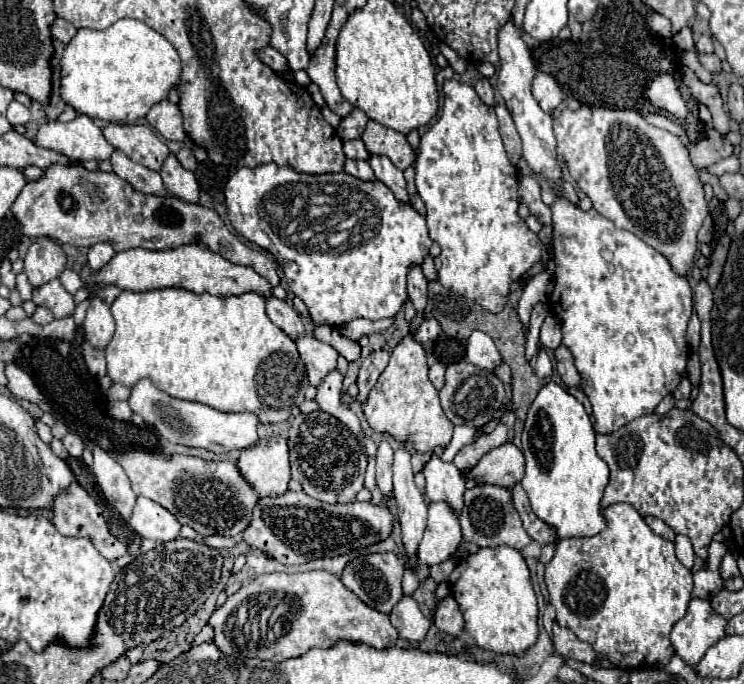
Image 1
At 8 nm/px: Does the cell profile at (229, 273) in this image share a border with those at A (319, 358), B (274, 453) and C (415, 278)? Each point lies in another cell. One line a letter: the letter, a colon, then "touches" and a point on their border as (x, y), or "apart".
A: apart
B: apart
C: apart

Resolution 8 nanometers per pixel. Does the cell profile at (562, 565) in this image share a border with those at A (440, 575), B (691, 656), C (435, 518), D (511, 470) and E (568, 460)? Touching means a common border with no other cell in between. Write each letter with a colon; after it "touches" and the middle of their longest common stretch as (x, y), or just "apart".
A: apart
B: touches (675, 623)
C: apart
D: apart
E: touches (593, 535)

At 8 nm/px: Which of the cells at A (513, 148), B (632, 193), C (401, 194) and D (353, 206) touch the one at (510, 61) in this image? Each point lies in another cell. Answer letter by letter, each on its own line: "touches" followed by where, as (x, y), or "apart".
A: touches (516, 127)
B: touches (555, 142)
C: apart
D: apart

